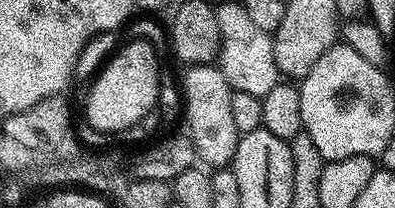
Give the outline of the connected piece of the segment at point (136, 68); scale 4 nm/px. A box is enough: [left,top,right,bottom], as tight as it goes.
[85,42,158,136]

